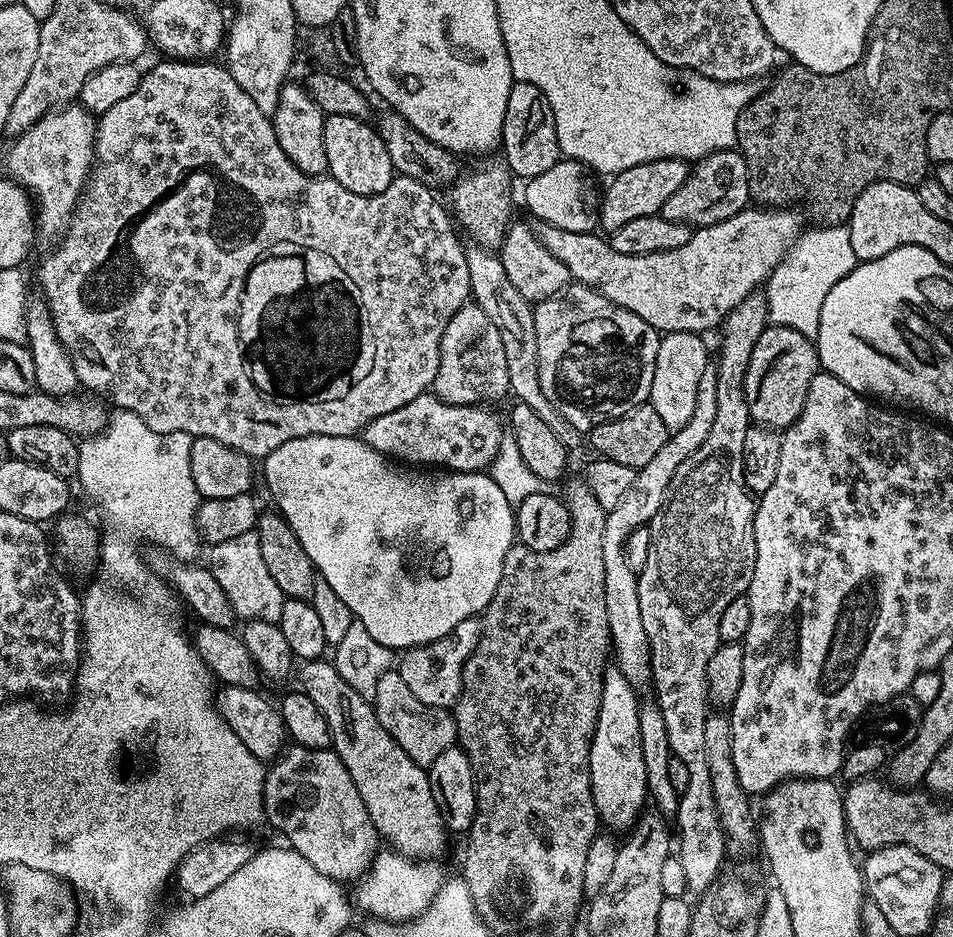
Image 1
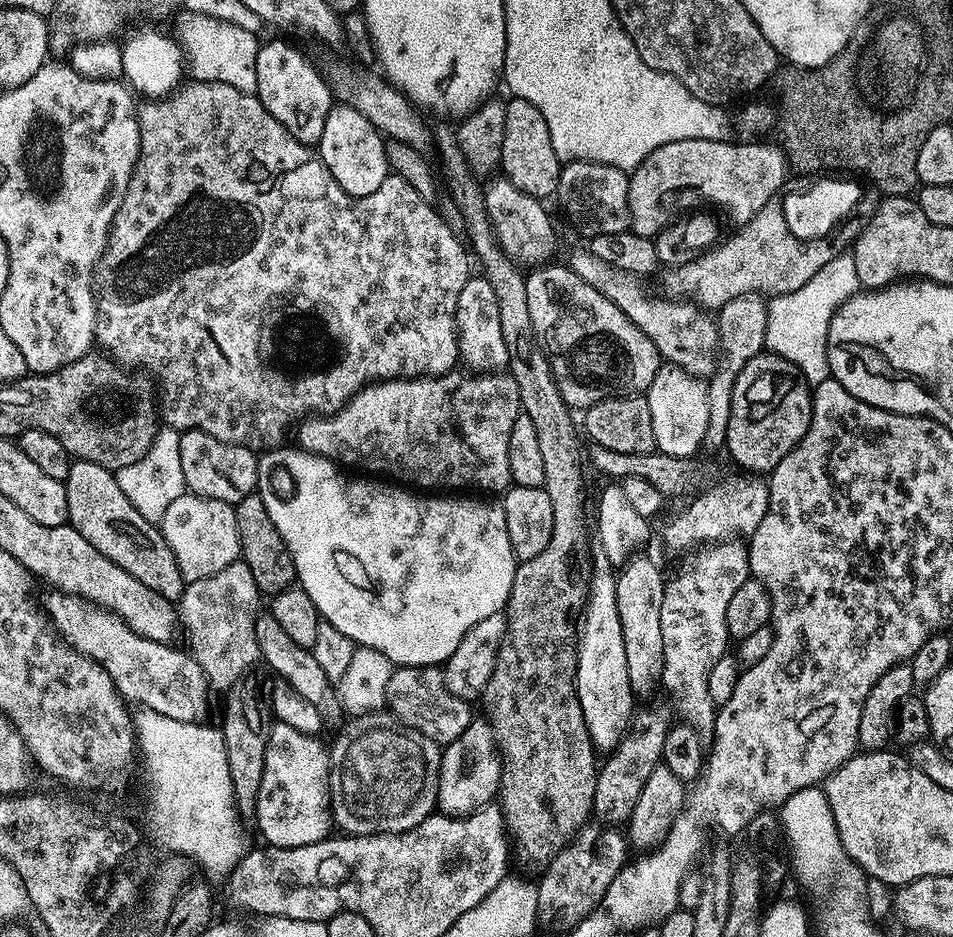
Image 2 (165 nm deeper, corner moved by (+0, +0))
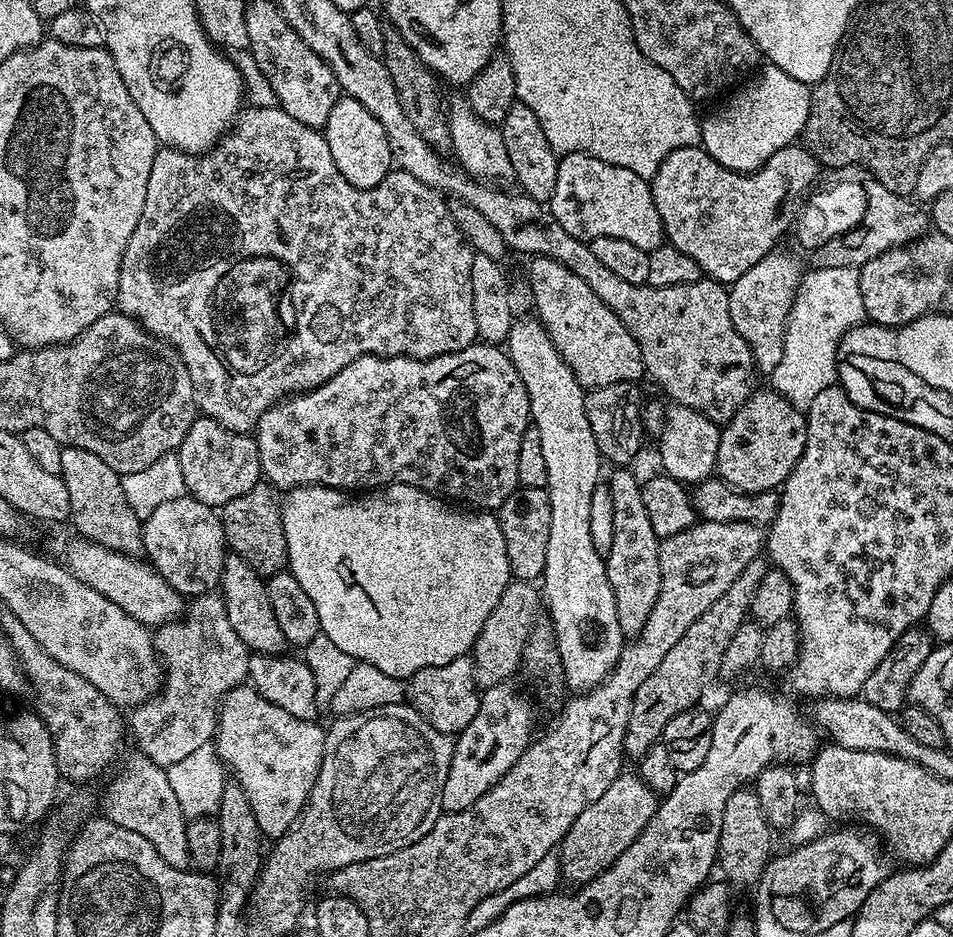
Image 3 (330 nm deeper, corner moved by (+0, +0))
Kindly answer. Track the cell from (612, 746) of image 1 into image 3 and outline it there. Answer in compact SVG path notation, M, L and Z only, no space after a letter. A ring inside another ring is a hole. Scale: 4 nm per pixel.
M524 314L513 319L506 351L510 362L518 370L518 378L522 378L526 386L530 402L530 424L538 430L538 438L542 442L542 458L546 462L550 498L550 542L546 546L546 566L542 577L542 604L546 612L548 610L552 615L550 623L556 635L558 654L562 658L565 685L569 689L572 687L571 691L576 694L588 692L612 673L624 649L626 637L618 626L608 565L605 557L594 550L594 542L590 538L590 498L594 498L594 490L601 483L602 457L598 442L594 442L594 430L590 430L590 418L586 418L586 389L574 378L570 366L566 366L550 334L535 315Z

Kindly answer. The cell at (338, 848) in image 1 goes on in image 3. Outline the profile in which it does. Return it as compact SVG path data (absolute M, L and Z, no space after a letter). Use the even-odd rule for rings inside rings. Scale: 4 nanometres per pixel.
M247 682L239 684L237 688L231 688L221 700L216 718L214 747L231 779L242 786L246 802L250 802L250 810L254 810L254 818L260 827L261 837L285 836L292 823L303 812L308 795L314 790L318 770L322 770L326 732L318 725L316 720L294 718L294 714L286 714L286 710L274 706L274 702L266 702L266 698L262 698L262 694L258 694Z

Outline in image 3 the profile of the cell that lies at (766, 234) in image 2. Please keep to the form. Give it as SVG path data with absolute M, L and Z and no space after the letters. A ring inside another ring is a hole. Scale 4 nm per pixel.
M873 183L868 192L865 216L860 224L831 238L825 245L818 246L814 251L815 267L846 266L859 269L866 262L876 260L878 254L890 252L893 248L915 241L916 237L925 235L930 228L930 220L925 209L923 212L919 207L923 208L909 197L899 196L894 194L894 190L886 190L886 186Z

